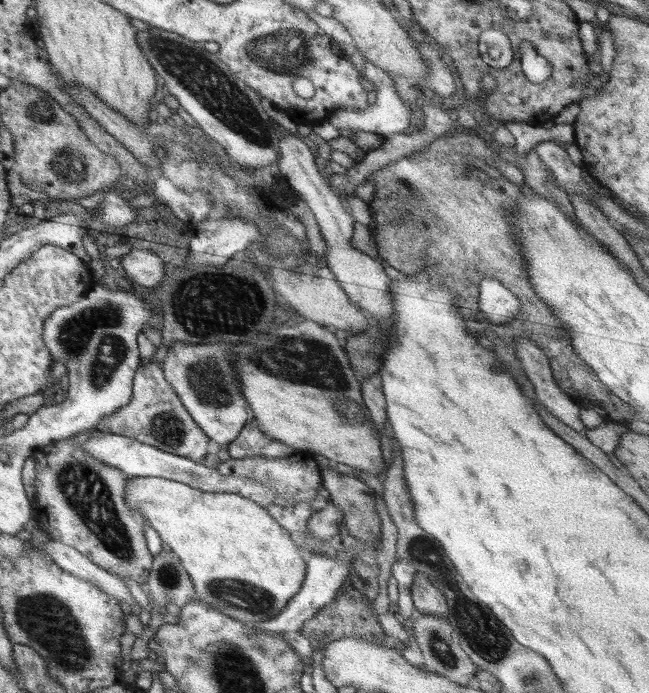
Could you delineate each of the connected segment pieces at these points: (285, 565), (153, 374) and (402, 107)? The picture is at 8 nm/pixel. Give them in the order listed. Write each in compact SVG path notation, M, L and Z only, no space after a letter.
M136 477L126 481L124 487L124 503L126 503L126 507L130 507L130 509L134 511L140 511L140 515L145 518L145 522L159 534L164 546L171 549L180 559L184 570L186 570L189 579L192 581L195 596L226 616L231 616L240 622L250 623L251 625L268 620L282 611L288 604L288 601L300 590L300 587L303 586L307 564L304 563L304 560L300 556L298 549L300 546L292 541L290 532L283 526L280 526L275 518L268 515L268 511L266 511L264 507L248 500L248 498L242 497L238 493L208 493L200 489L192 488L182 482L176 482L162 477Z
M150 360L146 366L140 366L133 381L132 399L118 413L112 413L98 422L96 429L106 433L134 438L138 442L150 444L155 448L168 451L201 463L207 455L209 439L188 414L170 383L164 379L164 370L159 363Z
M366 58L364 59L364 76L377 86L377 99L375 104L366 108L363 112L344 112L340 110L328 121L338 130L342 130L342 132L345 132L348 129L358 129L376 133L378 136L390 136L392 134L402 133L410 125L414 126L413 121L410 120L410 111L412 110L408 109L404 100L398 96L396 87L394 87L394 81L392 81L390 75L387 72L384 72L383 68L376 66L374 63L366 60Z

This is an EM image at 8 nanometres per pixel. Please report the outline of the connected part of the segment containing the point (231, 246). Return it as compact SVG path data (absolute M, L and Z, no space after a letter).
M222 218L217 221L206 219L200 221L195 227L196 234L191 238L188 246L189 256L186 262L188 268L222 266L236 252L253 248L261 238L257 226L253 222L247 222L241 218Z

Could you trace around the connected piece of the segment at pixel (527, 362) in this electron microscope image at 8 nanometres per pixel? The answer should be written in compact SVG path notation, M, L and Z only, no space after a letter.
M517 336L517 342L513 343L513 348L534 386L540 404L575 432L586 434L580 418L581 408L554 382L548 357L543 350L525 336Z

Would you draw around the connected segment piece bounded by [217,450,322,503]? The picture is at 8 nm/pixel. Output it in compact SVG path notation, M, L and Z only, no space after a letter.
M298 450L294 454L287 457L252 457L243 459L228 459L221 462L217 468L219 474L224 476L243 476L244 478L251 478L257 480L264 486L269 486L271 490L278 493L278 497L284 499L294 499L298 503L313 503L320 488L321 470L316 464L314 453L310 450Z

